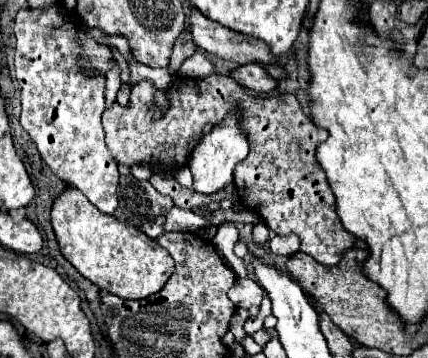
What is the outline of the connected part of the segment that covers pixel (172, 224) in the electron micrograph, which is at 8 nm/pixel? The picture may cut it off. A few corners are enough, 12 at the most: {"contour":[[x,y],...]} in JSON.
{"contour":[[188,209],[166,213],[166,231],[198,231],[208,221]]}

